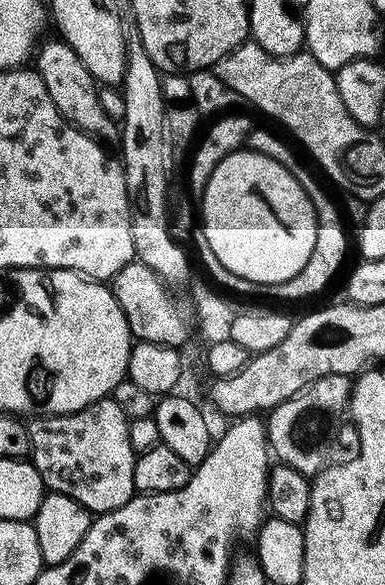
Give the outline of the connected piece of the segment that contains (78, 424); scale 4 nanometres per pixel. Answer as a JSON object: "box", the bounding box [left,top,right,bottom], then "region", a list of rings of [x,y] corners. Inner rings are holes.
{"box":[27,397,137,515],"region":[[[112,397],[98,400],[89,407],[69,415],[32,417],[27,424],[32,451],[31,461],[51,492],[67,495],[94,515],[112,512],[131,500],[136,493],[133,470],[137,453],[129,445],[129,424],[129,419]]]}

